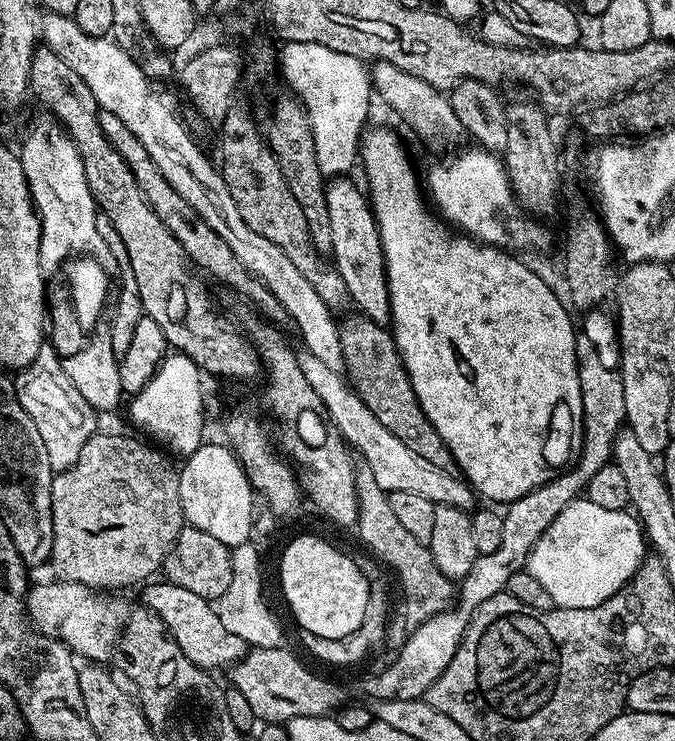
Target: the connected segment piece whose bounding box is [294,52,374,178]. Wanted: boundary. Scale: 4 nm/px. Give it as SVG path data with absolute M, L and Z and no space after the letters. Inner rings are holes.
M340 52L332 58L332 62L328 54L324 84L316 90L302 88L302 92L295 92L294 95L308 111L318 166L323 170L325 177L340 178L351 173L348 171L358 164L362 133L369 123L367 122L368 107L371 106L372 100L374 101L374 89L365 61L356 56L344 58L344 68L342 68ZM336 62L338 62L338 70L336 70Z

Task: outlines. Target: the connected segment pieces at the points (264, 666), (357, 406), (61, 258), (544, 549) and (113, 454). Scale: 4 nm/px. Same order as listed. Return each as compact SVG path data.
M284 646L276 649L252 648L243 660L231 665L231 687L246 694L257 721L284 724L299 716L327 716L340 708L346 700L343 686L324 676L315 676L294 653L286 649Z
M306 350L299 353L297 360L310 386L314 388L324 404L331 427L340 433L349 449L363 463L370 466L370 474L374 474L374 479L378 482L378 486L382 486L384 492L406 490L409 494L430 498L430 502L434 505L445 504L465 510L472 508L470 506L472 496L474 497L473 489L459 475L438 470L438 466L433 466L430 462L418 458L418 454L414 454L414 450L410 450L402 442L402 438L394 438L394 434L390 434L390 430L386 430L367 409L362 398L356 396L341 373L330 370L326 362L314 358L314 354Z
M43 115L31 126L24 145L18 148L29 196L40 220L40 272L46 278L52 278L73 256L85 256L95 259L108 277L117 277L118 262L98 231L100 218L96 200L90 194L81 155L55 117Z
M581 498L570 502L570 506L550 522L528 556L526 571L543 586L553 605L593 608L627 584L645 559L644 530L631 511L605 510Z
M98 430L89 438L86 446L82 446L82 454L78 454L78 462L74 462L74 466L70 466L65 472L58 472L53 475L53 548L50 568L57 572L55 575L59 579L75 584L84 584L87 588L97 590L124 590L120 588L128 588L131 584L141 583L140 585L143 585L145 582L151 581L155 577L152 575L155 572L157 575L163 569L166 554L174 546L180 531L186 527L182 502L180 501L180 472L177 469L172 469L171 462L167 460L169 457L159 447L148 442L145 443L135 440L132 436L111 436L104 430Z

